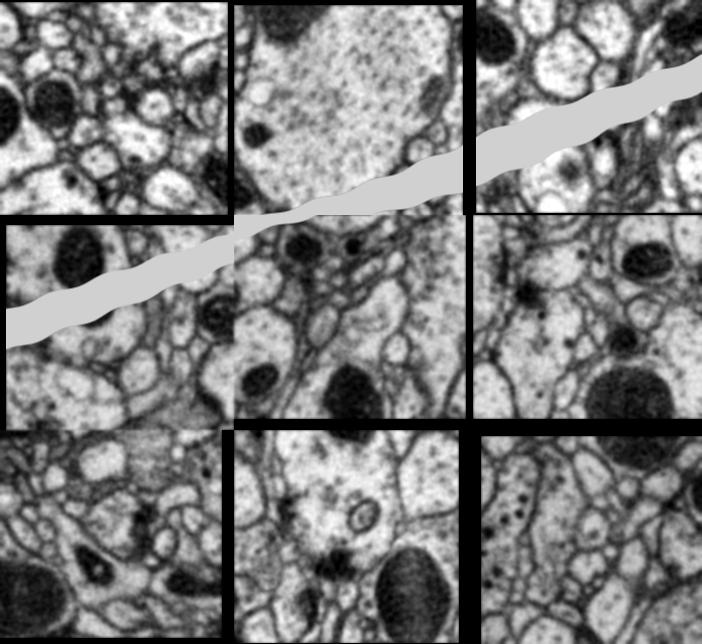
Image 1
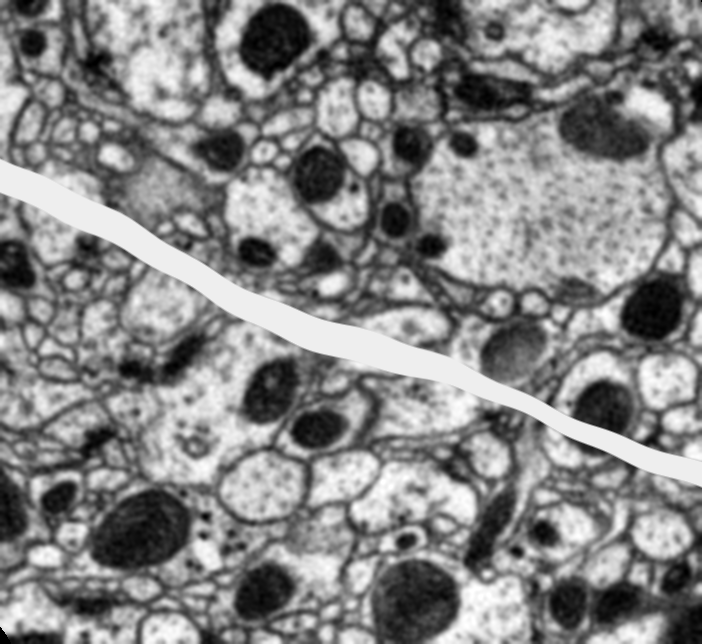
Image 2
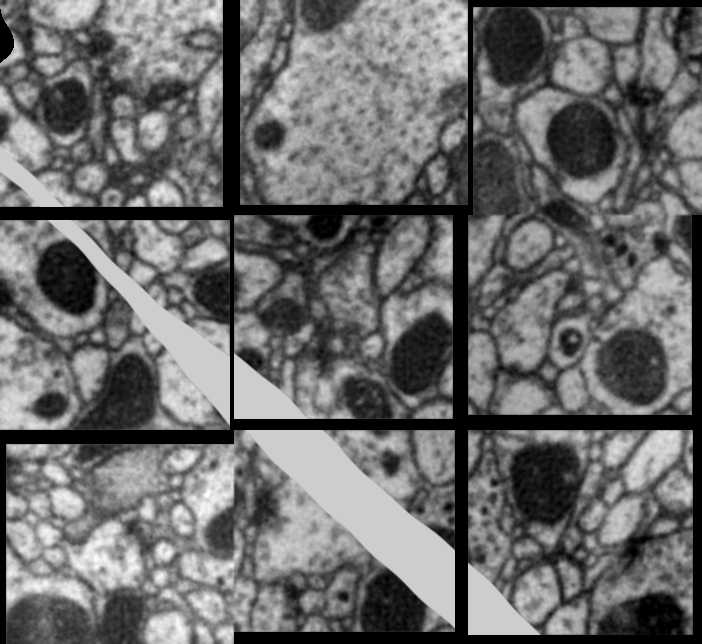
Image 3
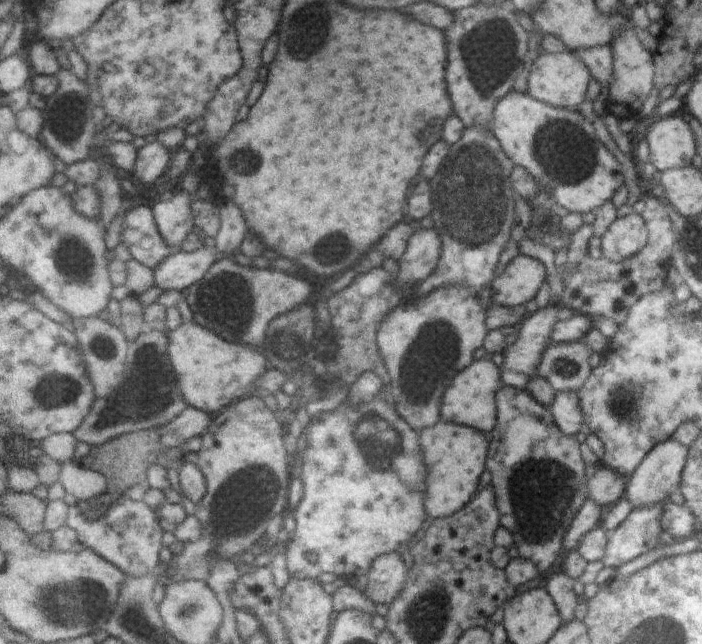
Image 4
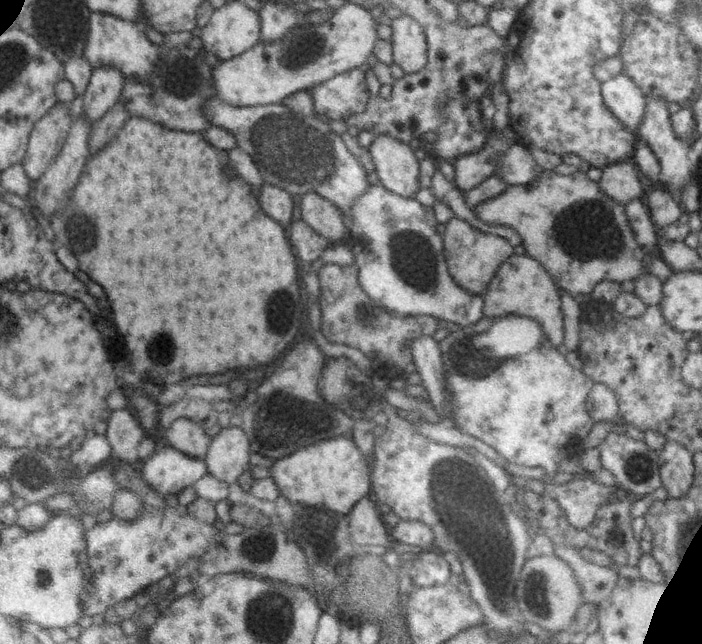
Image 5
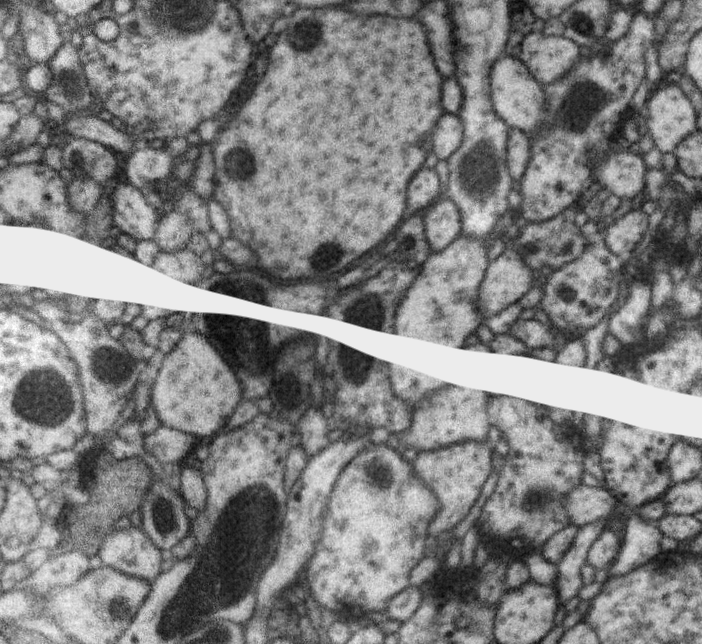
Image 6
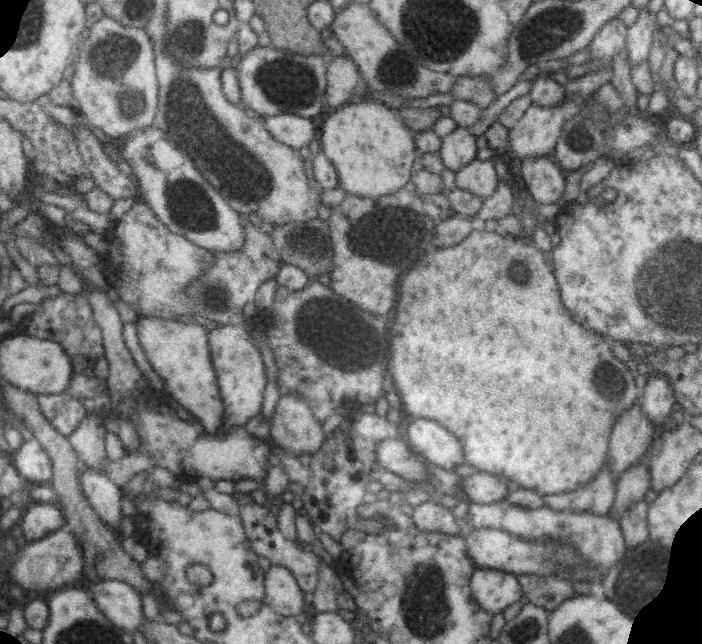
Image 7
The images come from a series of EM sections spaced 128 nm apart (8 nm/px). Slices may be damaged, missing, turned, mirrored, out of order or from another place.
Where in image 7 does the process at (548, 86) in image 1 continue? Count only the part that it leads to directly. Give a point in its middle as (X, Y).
(491, 592)

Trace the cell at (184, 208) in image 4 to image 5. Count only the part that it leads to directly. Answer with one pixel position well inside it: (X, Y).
(187, 434)

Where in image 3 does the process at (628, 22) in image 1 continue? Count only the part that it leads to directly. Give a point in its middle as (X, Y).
(617, 19)

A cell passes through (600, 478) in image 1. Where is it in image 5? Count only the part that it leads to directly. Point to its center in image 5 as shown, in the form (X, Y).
(518, 166)

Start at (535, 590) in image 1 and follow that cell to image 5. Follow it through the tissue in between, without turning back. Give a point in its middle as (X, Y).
(582, 235)

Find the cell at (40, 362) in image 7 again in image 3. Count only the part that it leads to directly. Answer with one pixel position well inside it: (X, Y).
(538, 592)

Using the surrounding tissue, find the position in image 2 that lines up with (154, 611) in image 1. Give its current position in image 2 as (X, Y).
(10, 305)

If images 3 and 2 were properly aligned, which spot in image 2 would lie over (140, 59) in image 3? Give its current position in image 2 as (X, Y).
(465, 10)

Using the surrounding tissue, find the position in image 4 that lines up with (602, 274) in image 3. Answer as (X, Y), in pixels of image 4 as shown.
(599, 303)

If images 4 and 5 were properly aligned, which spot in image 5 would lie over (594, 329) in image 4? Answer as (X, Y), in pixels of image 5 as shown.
(471, 111)

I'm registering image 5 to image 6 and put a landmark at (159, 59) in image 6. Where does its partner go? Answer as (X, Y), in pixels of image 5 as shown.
(41, 378)

